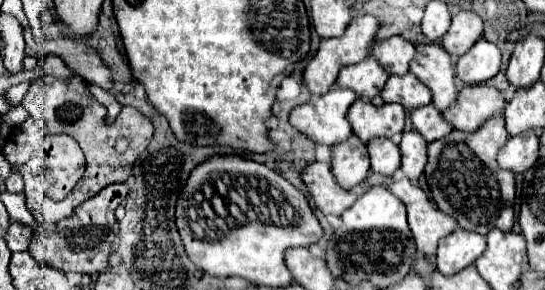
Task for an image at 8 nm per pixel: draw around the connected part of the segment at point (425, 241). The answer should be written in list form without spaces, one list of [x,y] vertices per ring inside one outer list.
[[[385,177],[381,185],[389,187],[389,191],[393,191],[393,195],[397,195],[405,203],[409,227],[413,231],[419,253],[435,255],[437,241],[445,235],[453,233],[455,229],[459,229],[457,221],[451,219],[449,215],[445,215],[443,211],[439,211],[429,201],[429,197],[409,179]]]

